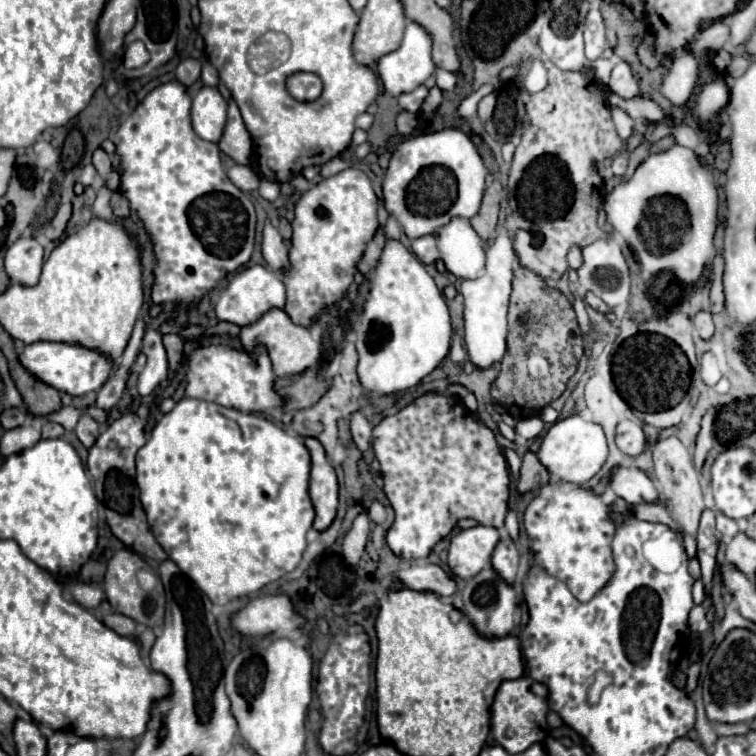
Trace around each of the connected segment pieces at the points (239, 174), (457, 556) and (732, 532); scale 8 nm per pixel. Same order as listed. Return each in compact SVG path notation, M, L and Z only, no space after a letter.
M233 165L228 176L235 186L245 192L257 189L260 184L259 176L250 165Z
M475 525L461 531L451 539L449 545L449 567L457 577L469 579L475 577L485 563L491 559L491 553L499 541L499 531L495 527Z
M719 511L717 513L717 531L721 533L723 539L731 539L731 537L735 537L739 533L739 527L737 527L735 519L731 519L731 517L727 517L727 515L723 515Z

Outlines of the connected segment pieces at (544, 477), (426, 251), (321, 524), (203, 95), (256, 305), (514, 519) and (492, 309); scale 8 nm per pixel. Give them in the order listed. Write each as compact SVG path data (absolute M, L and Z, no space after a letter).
M529 451L523 457L523 467L521 467L521 477L519 477L519 491L535 491L541 485L545 485L545 481L549 481L549 471L547 467L539 461L537 453Z
M425 235L425 237L413 239L411 249L413 249L413 253L415 253L423 263L435 263L435 261L439 259L435 235Z
M305 437L305 447L311 453L309 495L315 507L313 527L323 531L331 525L337 513L337 475L333 465L327 461L323 445L315 437Z
M201 87L193 97L191 123L195 133L211 143L217 143L227 119L227 103L215 87Z
M251 265L251 267L237 271L229 279L229 283L221 291L221 297L215 305L215 311L217 311L217 317L221 321L229 321L229 323L243 327L243 325L257 321L257 317L261 317L261 313L265 313L273 307L285 307L285 283L283 283L283 279L263 265Z
M516 508L508 509L504 525L507 528L511 539L516 542L519 536L519 521Z
M507 233L497 235L497 239L487 249L485 273L473 281L461 281L461 295L465 299L465 349L473 365L485 369L495 361L501 361L505 353L505 335L507 335L507 309L511 295L513 265L517 257L513 251L513 241Z

